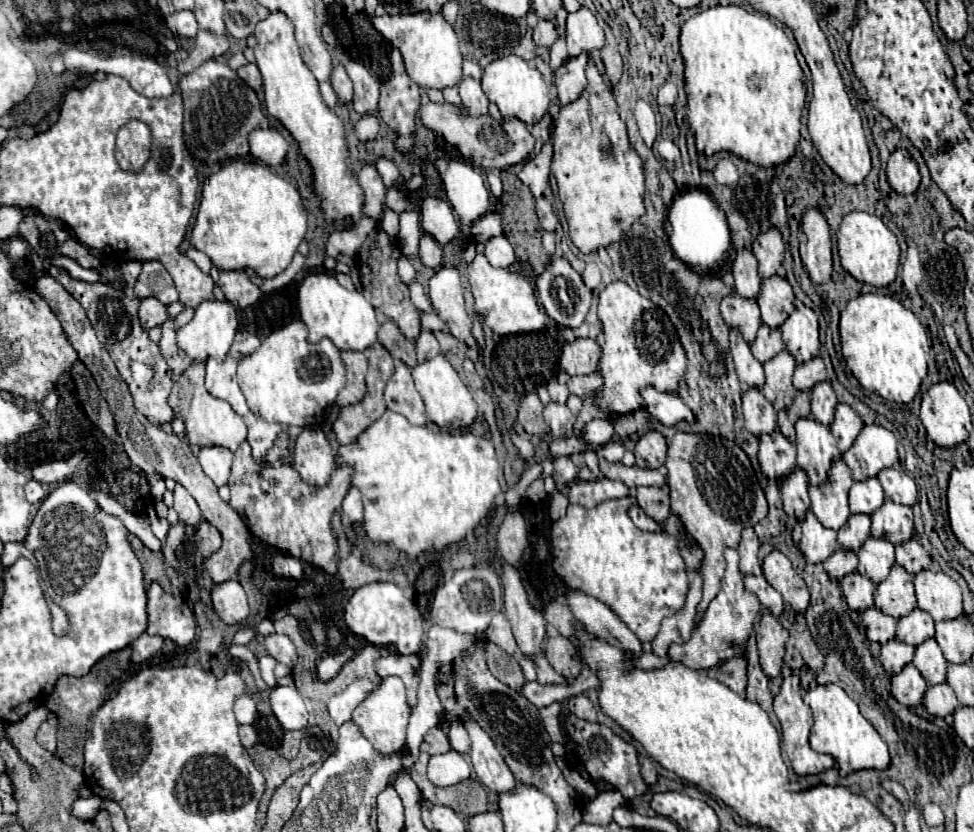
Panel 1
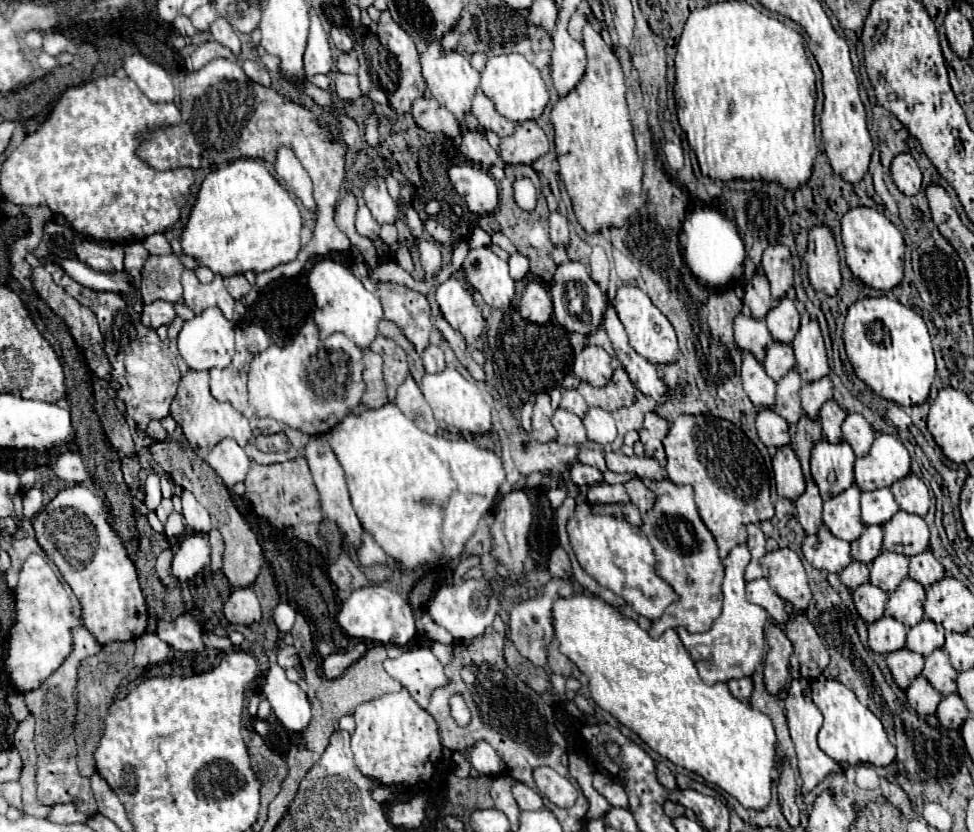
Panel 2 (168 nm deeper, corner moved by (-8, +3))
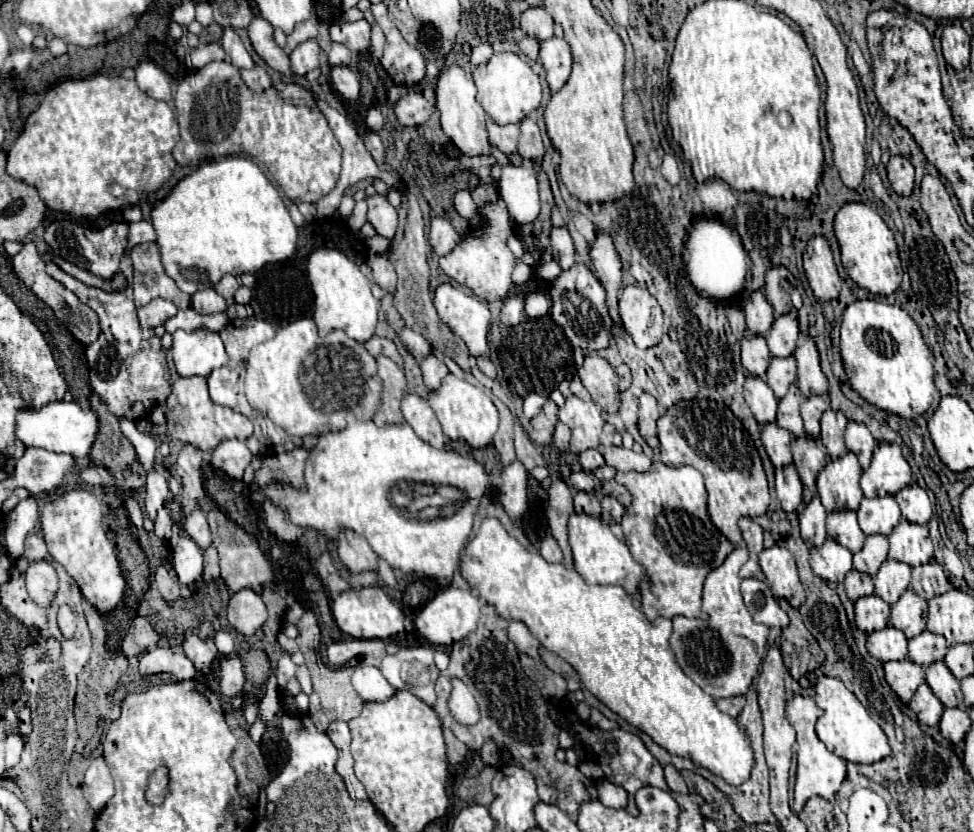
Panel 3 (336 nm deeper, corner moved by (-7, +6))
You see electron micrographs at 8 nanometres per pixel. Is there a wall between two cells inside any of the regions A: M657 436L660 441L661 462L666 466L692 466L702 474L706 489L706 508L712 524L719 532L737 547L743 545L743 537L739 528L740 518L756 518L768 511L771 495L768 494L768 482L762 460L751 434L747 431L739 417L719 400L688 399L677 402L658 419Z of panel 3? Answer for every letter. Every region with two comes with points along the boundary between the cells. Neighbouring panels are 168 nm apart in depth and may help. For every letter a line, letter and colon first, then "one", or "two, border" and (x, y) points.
A: one

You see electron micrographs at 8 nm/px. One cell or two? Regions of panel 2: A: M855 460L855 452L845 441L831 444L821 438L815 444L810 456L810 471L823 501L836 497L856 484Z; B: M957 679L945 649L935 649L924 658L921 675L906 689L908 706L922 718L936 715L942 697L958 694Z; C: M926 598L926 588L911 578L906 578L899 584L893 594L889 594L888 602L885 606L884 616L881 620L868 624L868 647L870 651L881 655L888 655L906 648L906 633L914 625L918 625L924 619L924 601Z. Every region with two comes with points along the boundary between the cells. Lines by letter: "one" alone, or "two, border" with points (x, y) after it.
A: one
B: two, border (922, 674), (931, 685), (942, 696)
C: two, border (884, 616), (891, 616), (898, 620), (907, 630)

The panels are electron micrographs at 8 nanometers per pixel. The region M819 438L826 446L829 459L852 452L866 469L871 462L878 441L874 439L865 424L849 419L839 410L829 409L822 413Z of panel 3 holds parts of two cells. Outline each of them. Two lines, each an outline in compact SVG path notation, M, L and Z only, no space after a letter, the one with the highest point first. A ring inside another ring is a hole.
M829 409L822 413L819 438L826 446L829 459L849 452L845 446L845 429L849 419L839 410Z
M855 421L848 422L844 437L847 450L854 453L860 463L860 467L866 469L871 462L873 451L876 449L878 441L874 439L865 424Z

